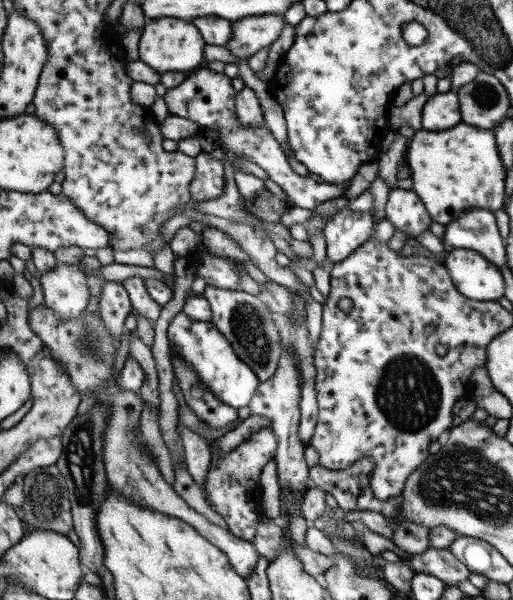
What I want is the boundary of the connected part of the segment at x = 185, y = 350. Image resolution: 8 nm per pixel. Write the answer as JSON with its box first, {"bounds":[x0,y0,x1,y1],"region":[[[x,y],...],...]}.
{"bounds":[168,311,260,407],"region":[[[180,311],[171,320],[168,327],[171,357],[182,357],[199,374],[199,383],[207,386],[223,403],[231,407],[249,406],[252,397],[257,393],[260,383],[254,369],[234,350],[230,340],[217,327],[213,320],[202,322],[190,318]]]}

